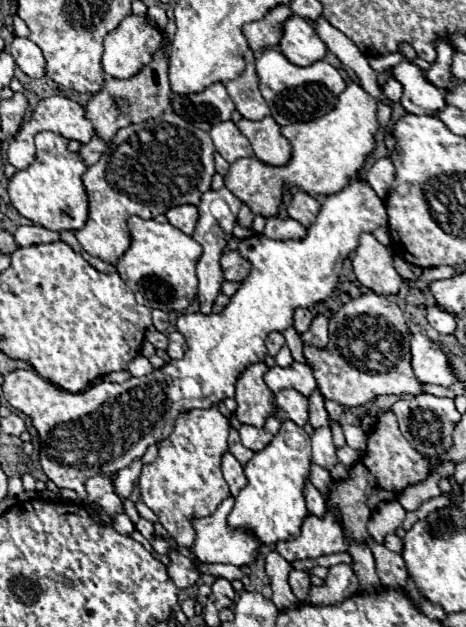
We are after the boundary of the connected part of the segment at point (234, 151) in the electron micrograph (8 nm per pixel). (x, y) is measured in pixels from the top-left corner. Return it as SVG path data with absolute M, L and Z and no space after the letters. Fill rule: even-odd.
M226 120L226 122L212 126L210 138L216 146L216 152L230 164L240 160L240 158L252 158L254 156L248 138L236 128L236 124L232 120Z

